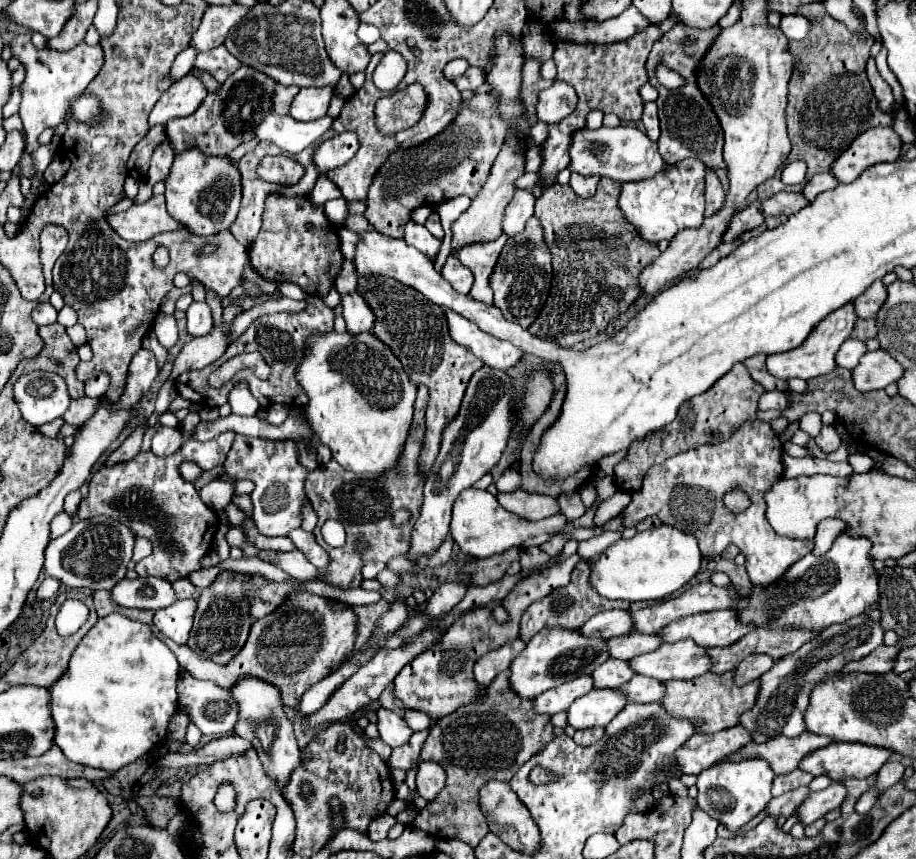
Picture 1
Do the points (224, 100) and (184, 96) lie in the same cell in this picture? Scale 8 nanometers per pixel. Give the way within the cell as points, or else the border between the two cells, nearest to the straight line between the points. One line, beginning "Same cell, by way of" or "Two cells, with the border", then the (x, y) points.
Two cells, with the border (165, 126), (174, 118), (189, 116), (192, 112), (195, 112), (209, 93)

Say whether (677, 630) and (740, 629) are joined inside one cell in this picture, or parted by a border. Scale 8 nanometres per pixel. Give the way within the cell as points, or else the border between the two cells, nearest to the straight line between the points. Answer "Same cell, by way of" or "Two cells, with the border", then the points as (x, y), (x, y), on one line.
Same cell, by way of (731, 638)

